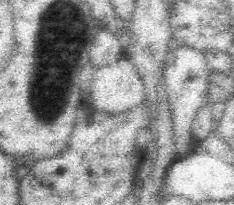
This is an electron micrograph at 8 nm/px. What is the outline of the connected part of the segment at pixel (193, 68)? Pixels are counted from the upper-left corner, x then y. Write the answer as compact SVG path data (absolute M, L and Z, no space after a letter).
M172 46L168 54L165 56L164 65L164 79L167 81L165 85L165 93L167 94L169 105L173 119L174 131L174 146L177 158L185 158L188 154L198 151L201 147L200 144L193 138L191 131L192 121L195 119L196 114L204 104L209 103L208 100L208 84L210 84L210 74L212 71L208 67L208 63L204 58L204 53L196 49L186 49L185 47Z

